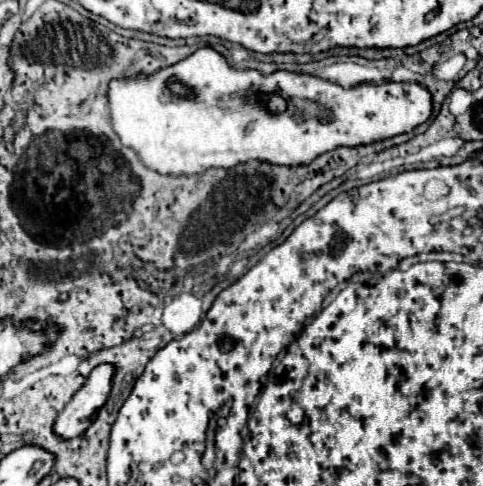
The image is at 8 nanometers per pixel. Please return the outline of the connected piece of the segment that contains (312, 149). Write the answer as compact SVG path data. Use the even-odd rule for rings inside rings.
M201 47L183 61L163 67L155 73L137 73L133 77L121 77L109 81L107 91L109 101L109 121L113 131L119 135L121 143L135 149L139 159L147 169L157 171L159 175L201 175L211 167L231 169L247 161L267 161L271 165L299 167L309 165L319 155L329 153L337 147L359 147L371 145L401 133L413 131L417 125L427 121L433 113L431 93L417 83L395 83L385 81L381 85L359 85L359 87L341 87L327 79L319 79L309 73L291 73L291 71L273 71L263 77L253 69L233 69L227 59L211 47ZM177 75L183 83L195 89L197 99L187 101L171 95L165 87L167 77ZM253 93L281 93L289 101L289 109L279 115L269 115L263 105L251 97ZM327 107L333 113L333 119L321 121L317 113Z

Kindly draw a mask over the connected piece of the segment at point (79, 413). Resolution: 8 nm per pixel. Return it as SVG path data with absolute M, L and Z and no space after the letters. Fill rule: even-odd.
M99 365L91 371L87 383L73 395L73 399L65 405L61 415L55 419L53 433L61 439L79 437L95 417L95 411L107 401L111 391L111 375L115 369L111 365Z

